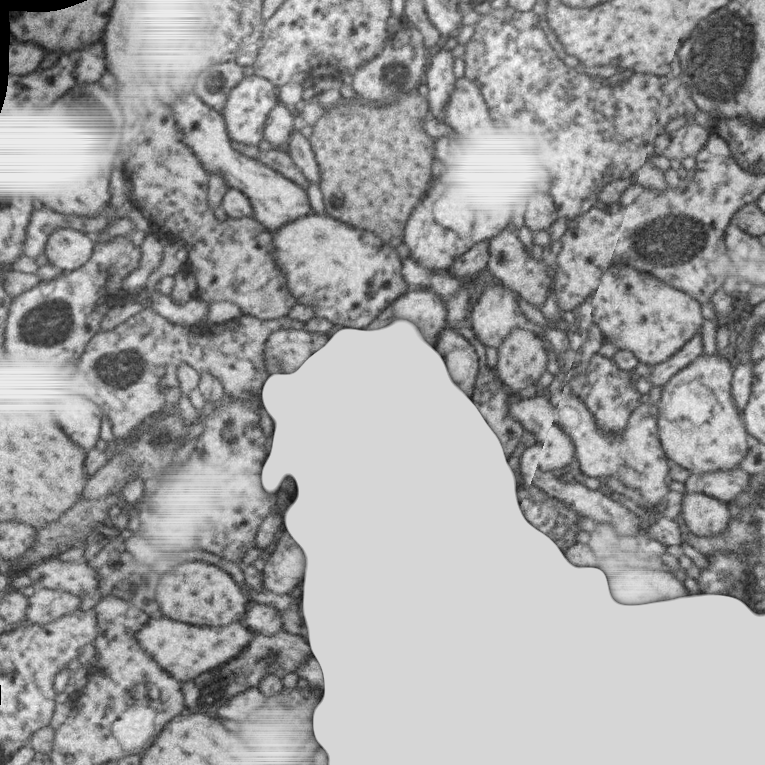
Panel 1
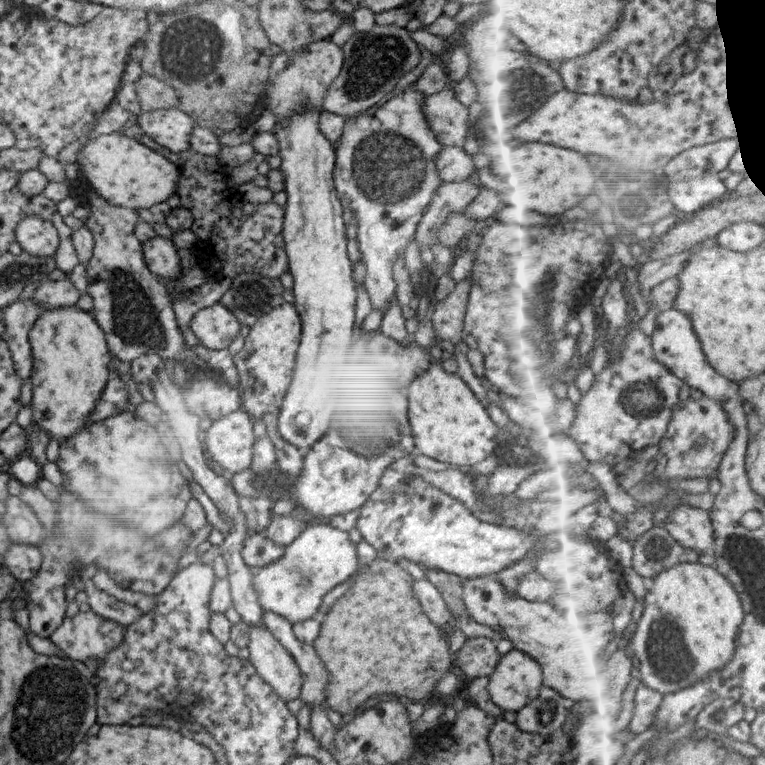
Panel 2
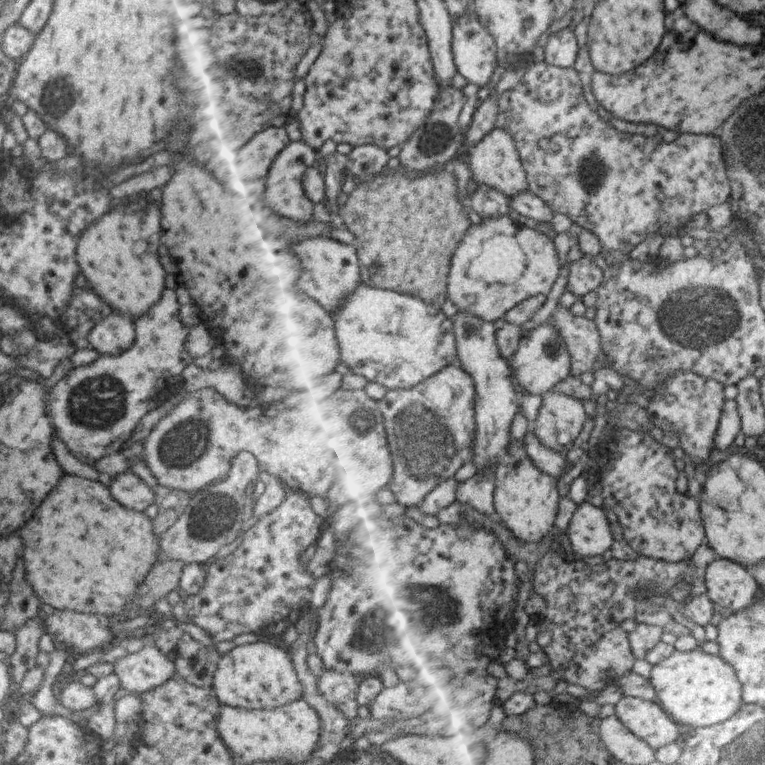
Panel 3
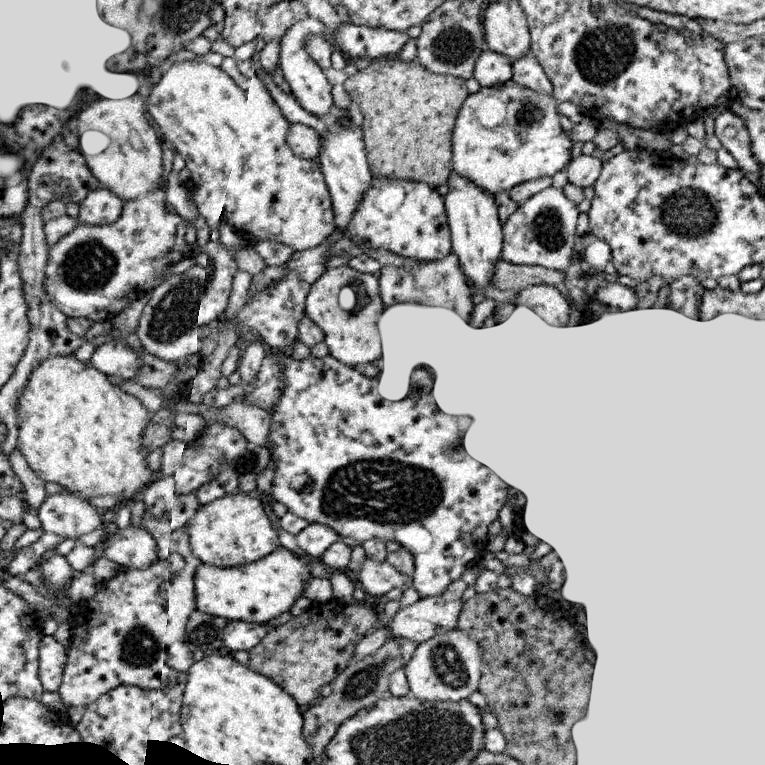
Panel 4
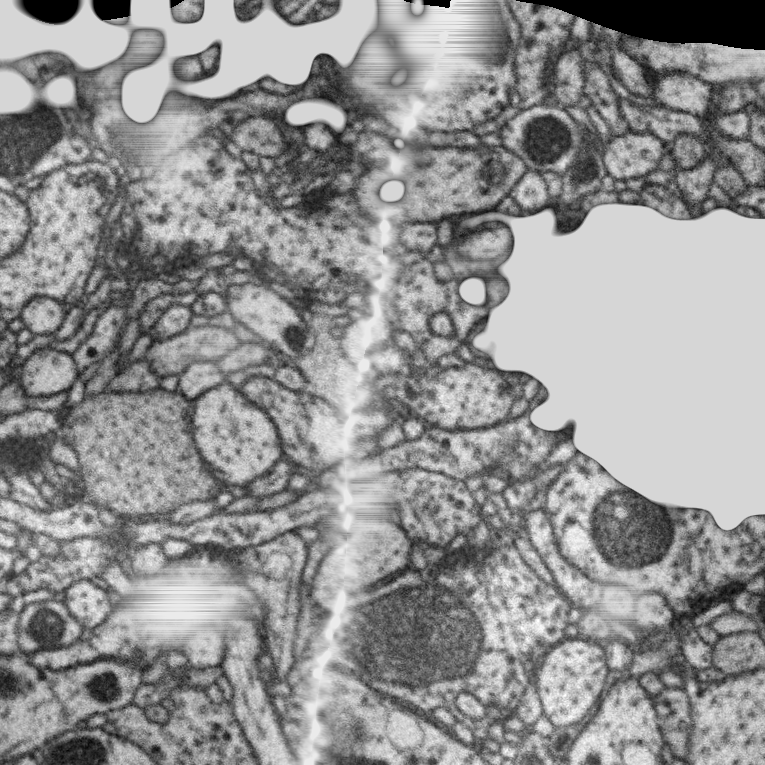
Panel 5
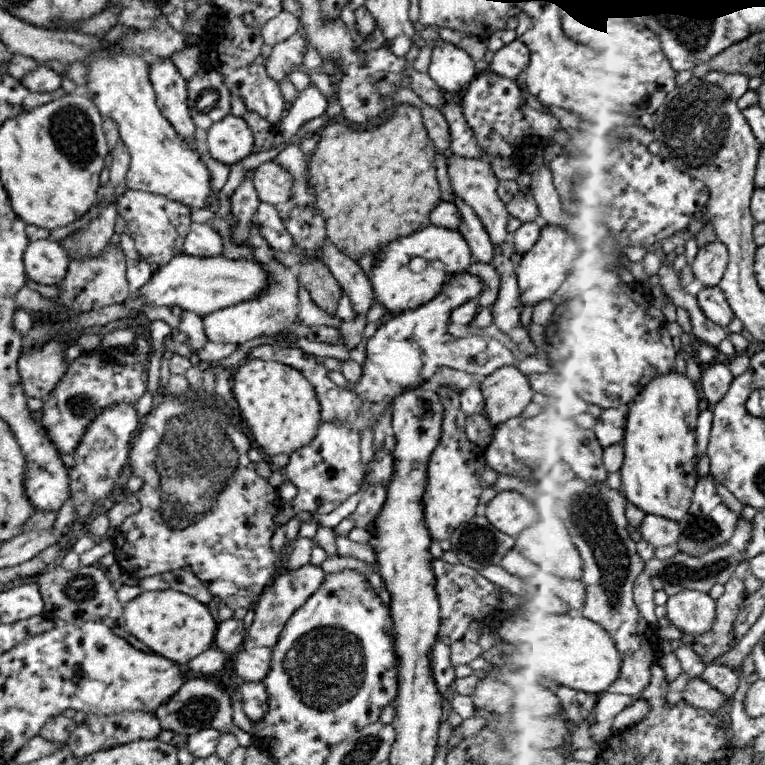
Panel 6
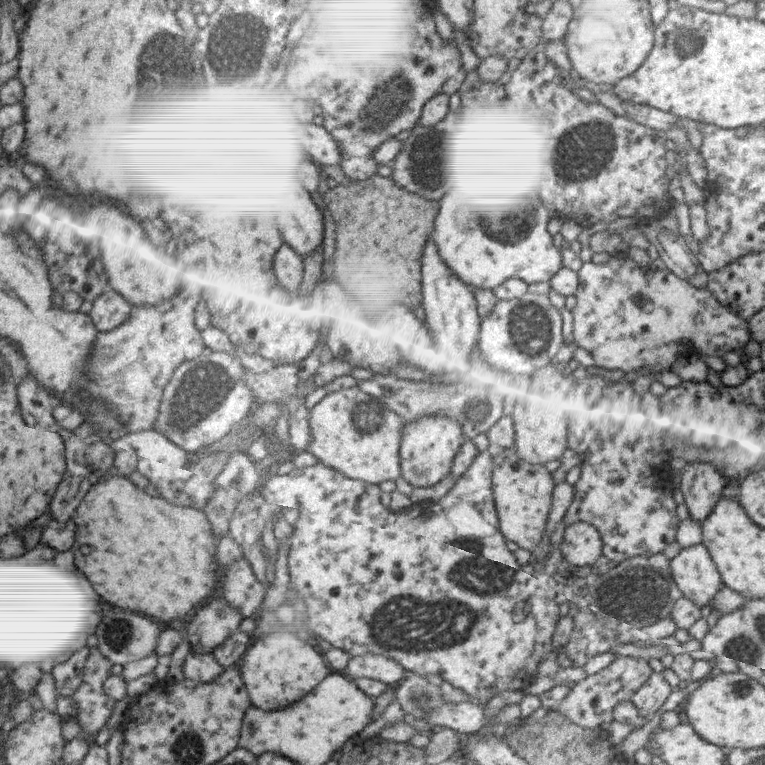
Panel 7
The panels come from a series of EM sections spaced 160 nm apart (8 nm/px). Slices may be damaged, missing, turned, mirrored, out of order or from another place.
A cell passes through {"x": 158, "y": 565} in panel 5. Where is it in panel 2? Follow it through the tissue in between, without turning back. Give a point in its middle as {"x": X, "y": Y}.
{"x": 476, "y": 657}

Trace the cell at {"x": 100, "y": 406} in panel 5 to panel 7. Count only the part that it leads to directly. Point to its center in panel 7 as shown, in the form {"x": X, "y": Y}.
{"x": 381, "y": 230}

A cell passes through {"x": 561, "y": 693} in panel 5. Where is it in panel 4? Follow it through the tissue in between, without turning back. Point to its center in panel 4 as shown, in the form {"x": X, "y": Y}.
{"x": 233, "y": 531}

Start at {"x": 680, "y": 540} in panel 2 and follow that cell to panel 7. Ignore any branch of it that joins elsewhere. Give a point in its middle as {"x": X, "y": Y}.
{"x": 109, "y": 312}

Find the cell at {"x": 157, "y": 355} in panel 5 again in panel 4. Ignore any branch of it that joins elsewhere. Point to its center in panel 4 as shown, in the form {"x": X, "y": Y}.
{"x": 507, "y": 31}

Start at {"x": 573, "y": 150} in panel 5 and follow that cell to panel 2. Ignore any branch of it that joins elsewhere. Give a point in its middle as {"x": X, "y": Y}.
{"x": 21, "y": 316}

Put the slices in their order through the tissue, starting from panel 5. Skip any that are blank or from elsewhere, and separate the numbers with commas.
5, 6, 2, 1, 3, 4, 7

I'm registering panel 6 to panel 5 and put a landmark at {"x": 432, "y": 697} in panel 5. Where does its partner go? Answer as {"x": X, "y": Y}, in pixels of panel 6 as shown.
{"x": 137, "y": 479}

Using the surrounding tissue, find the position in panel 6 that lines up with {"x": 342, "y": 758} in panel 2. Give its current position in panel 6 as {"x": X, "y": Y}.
{"x": 411, "y": 77}

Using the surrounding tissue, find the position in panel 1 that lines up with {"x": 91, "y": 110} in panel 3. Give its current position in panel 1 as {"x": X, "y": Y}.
{"x": 50, "y": 28}

